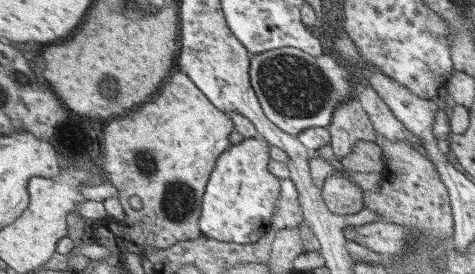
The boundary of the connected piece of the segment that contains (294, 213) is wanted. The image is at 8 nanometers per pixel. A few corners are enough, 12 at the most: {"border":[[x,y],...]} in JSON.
{"border":[[281,179],[282,194],[271,221],[276,230],[302,224],[296,182]]}

